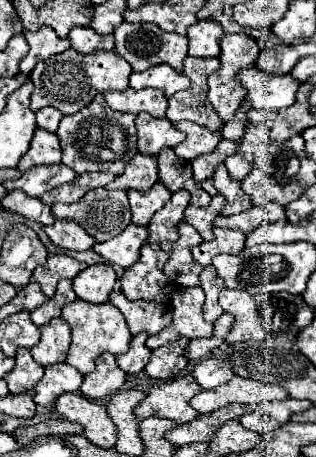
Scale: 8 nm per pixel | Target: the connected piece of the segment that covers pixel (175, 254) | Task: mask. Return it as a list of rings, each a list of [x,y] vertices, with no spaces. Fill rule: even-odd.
[[[187,221],[179,223],[179,239],[173,243],[173,251],[169,255],[167,265],[163,267],[165,275],[185,287],[193,287],[199,285],[199,273],[203,271],[203,267],[193,259],[191,255],[191,247],[199,245],[203,239],[201,235],[195,231],[193,225],[189,225]]]

